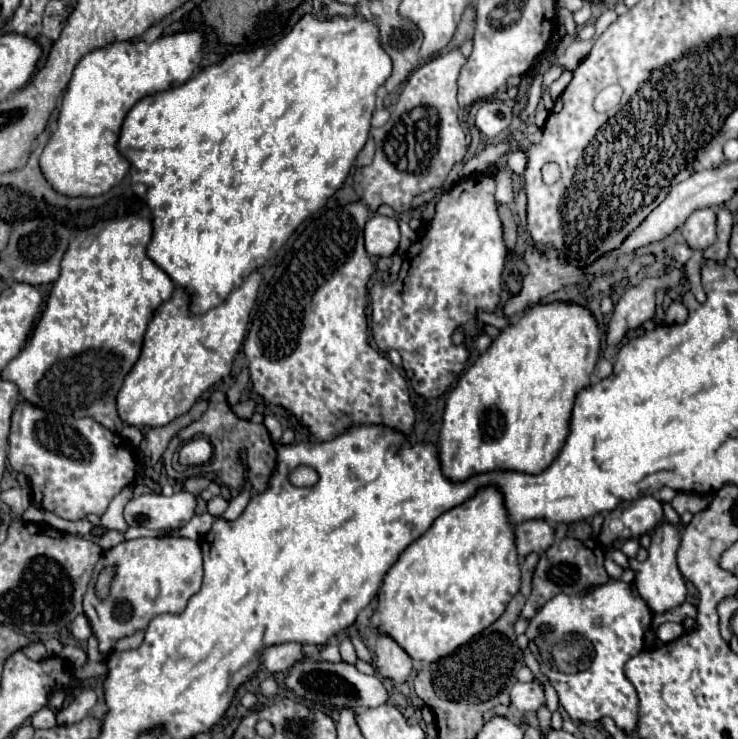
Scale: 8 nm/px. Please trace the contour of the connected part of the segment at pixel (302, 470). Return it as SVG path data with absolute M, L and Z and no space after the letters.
M299 466L297 470L291 472L291 482L295 486L311 486L311 484L315 484L315 480L319 480L317 472L309 466Z

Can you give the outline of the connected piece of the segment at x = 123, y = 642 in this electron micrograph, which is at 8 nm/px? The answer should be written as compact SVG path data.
M143 630L131 634L131 636L125 636L121 638L117 644L115 644L115 650L133 650L133 648L139 648L139 644L143 642Z

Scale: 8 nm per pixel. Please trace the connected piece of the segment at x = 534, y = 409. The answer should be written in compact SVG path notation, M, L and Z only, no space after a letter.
M553 302L525 310L449 392L439 432L445 478L463 482L485 472L543 472L565 444L575 396L589 386L599 348L597 322L583 306Z

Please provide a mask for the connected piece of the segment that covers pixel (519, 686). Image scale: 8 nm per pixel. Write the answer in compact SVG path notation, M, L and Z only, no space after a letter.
M517 682L511 688L511 704L519 712L537 712L541 706L545 706L545 692L539 682L531 684Z

